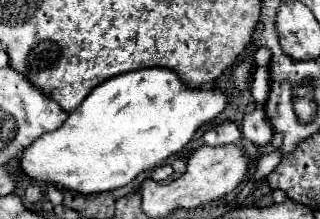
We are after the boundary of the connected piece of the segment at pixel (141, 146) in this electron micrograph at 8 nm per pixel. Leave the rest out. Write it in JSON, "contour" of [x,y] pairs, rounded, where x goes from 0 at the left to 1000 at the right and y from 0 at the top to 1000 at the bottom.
{"contour":[[[519,306],[400,324],[325,370],[313,397],[294,397],[256,479],[213,525],[194,580],[138,607],[88,680],[75,680],[69,772],[106,817],[131,817],[138,836],[169,836],[188,863],[244,872],[263,890],[356,872],[400,845],[431,790],[488,772],[525,717],[556,708],[594,653],[619,580],[669,553],[713,489],[713,470],[719,434],[700,406],[588,397],[544,324]]]}

